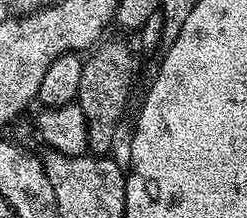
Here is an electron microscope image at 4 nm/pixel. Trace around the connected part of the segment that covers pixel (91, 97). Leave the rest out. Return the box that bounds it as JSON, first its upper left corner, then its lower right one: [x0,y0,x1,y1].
[76,39,134,157]

